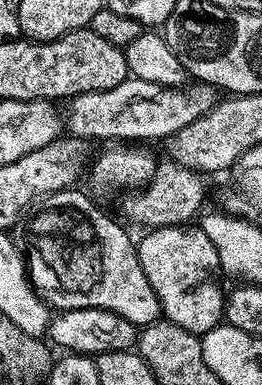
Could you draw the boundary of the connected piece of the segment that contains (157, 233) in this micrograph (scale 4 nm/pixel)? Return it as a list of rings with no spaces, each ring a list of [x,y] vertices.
[[[183,227],[154,228],[148,232],[141,241],[138,240],[135,250],[140,267],[144,269],[144,275],[149,281],[152,291],[156,294],[157,302],[161,306],[162,314],[169,322],[187,329],[198,337],[209,332],[211,328],[218,326],[224,314],[224,296],[221,295],[217,285],[213,281],[203,281],[201,267],[185,269],[181,263],[181,257],[157,257],[167,255],[161,251],[173,251],[173,255],[179,255],[175,251],[215,251],[210,239],[199,229],[194,233],[187,233]]]

